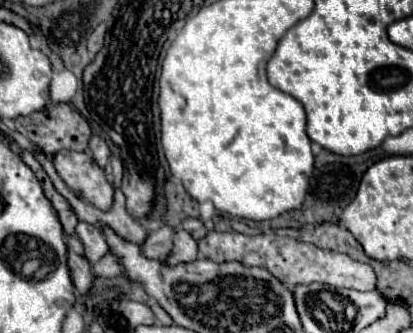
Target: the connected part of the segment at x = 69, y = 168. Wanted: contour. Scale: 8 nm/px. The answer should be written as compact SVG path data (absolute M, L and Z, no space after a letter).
M67 152L55 154L53 158L57 174L63 182L85 202L99 210L109 210L113 204L113 186L107 182L103 168L99 168L91 154Z

